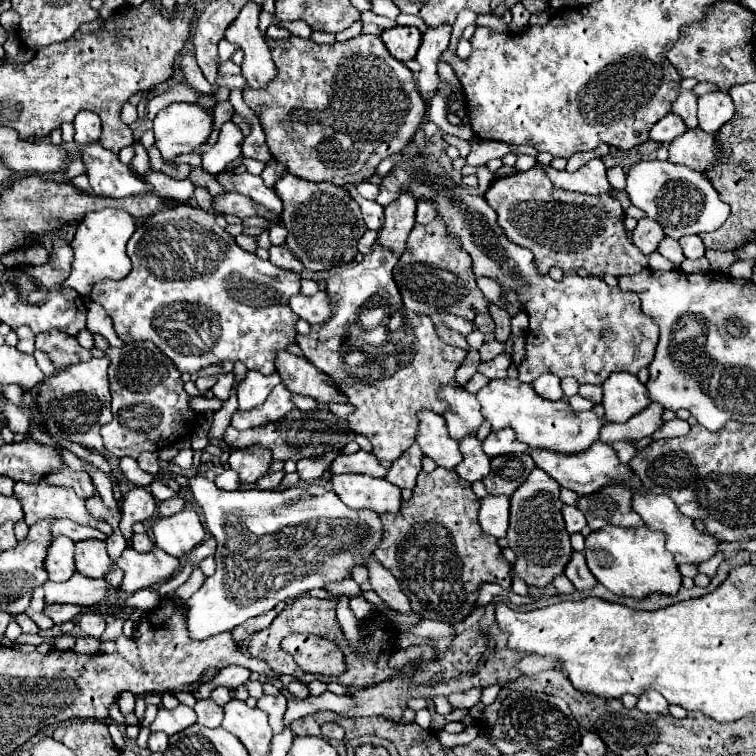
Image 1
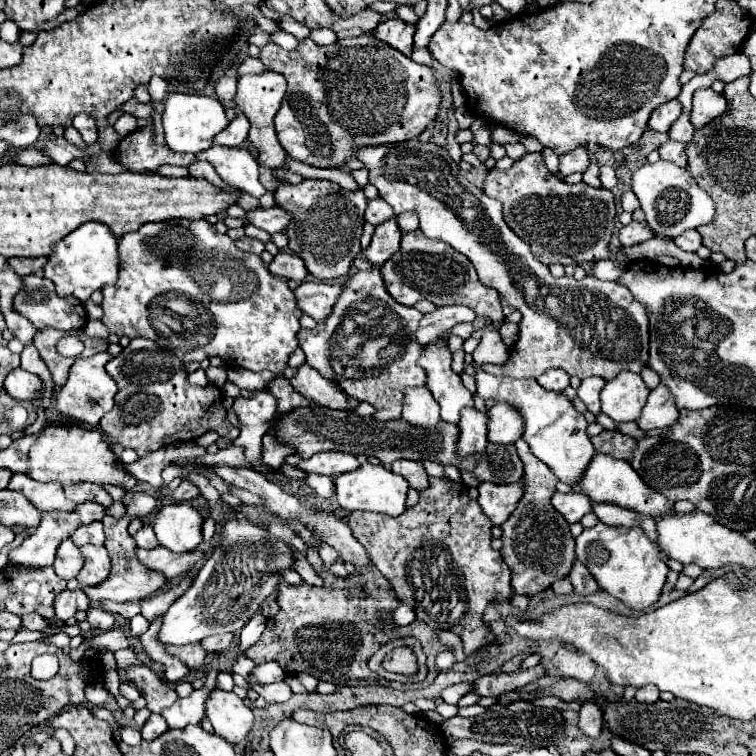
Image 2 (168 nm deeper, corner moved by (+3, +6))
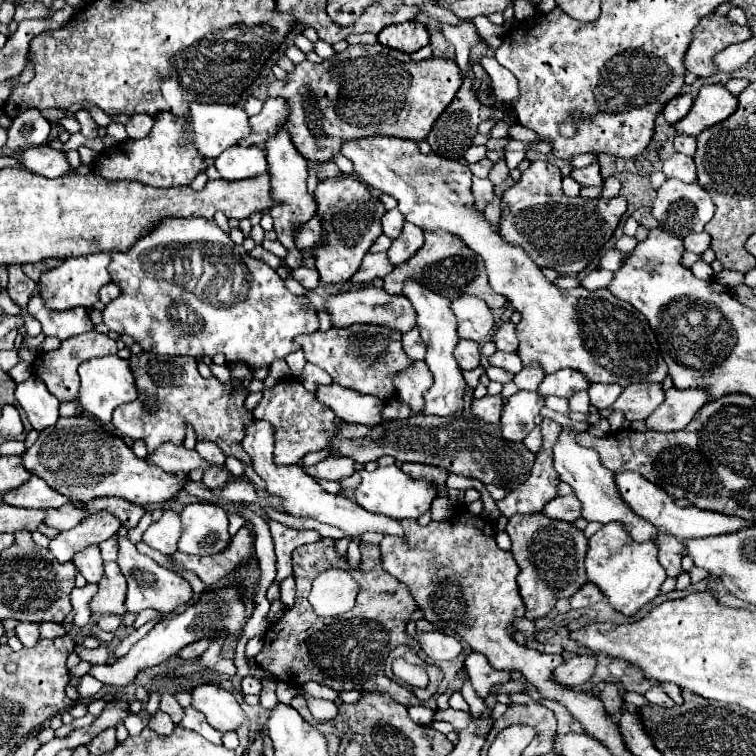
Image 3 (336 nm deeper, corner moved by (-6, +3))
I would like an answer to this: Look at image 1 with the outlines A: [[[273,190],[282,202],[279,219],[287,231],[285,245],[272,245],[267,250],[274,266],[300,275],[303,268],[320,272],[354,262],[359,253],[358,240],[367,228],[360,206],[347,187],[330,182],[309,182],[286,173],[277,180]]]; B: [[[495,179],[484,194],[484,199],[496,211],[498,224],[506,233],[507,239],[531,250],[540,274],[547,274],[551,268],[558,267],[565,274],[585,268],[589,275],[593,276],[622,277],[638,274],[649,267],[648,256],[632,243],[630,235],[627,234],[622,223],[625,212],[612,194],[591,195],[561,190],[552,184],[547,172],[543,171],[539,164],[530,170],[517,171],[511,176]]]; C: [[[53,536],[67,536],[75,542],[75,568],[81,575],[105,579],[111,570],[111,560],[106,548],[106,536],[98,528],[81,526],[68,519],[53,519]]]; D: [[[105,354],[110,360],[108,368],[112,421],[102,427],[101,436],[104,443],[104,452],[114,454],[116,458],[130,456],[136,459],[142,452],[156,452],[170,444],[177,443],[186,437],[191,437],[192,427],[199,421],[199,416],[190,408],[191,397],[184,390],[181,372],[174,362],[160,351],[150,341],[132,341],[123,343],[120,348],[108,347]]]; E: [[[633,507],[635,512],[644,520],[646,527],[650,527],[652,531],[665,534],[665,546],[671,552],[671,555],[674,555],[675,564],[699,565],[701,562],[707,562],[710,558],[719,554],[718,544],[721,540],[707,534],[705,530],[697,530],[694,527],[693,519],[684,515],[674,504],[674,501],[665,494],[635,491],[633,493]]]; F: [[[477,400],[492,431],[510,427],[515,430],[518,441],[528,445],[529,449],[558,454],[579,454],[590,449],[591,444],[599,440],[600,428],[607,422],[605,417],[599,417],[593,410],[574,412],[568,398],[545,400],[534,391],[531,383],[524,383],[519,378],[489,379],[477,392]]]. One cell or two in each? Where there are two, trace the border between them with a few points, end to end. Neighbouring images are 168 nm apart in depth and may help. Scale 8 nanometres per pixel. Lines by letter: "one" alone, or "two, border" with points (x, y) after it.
A: two, border (285, 244), (295, 256), (303, 267)
B: one
C: two, border (105, 541), (88, 538), (75, 543)
D: one
E: one
F: one

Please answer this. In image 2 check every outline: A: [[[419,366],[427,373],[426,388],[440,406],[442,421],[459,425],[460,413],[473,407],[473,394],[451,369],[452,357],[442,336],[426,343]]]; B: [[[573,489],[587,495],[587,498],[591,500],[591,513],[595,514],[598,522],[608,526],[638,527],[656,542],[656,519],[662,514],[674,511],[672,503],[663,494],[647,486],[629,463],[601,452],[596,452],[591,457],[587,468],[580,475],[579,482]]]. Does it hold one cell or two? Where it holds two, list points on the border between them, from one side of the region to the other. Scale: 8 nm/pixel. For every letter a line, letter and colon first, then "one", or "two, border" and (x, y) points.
A: one
B: two, border (592, 503), (611, 501), (629, 506), (641, 513), (649, 514), (655, 519)

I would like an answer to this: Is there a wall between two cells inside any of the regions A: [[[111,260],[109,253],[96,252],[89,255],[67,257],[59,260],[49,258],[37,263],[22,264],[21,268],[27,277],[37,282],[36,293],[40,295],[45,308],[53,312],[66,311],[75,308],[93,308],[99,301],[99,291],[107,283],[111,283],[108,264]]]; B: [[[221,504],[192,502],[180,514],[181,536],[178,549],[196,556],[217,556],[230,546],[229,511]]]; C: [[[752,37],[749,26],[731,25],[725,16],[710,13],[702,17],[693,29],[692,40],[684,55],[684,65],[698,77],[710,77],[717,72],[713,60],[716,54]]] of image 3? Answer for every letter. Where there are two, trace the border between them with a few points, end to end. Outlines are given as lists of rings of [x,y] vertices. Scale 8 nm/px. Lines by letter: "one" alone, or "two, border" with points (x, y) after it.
A: two, border (61, 260), (58, 264), (46, 270), (39, 277), (38, 282)
B: one
C: one

